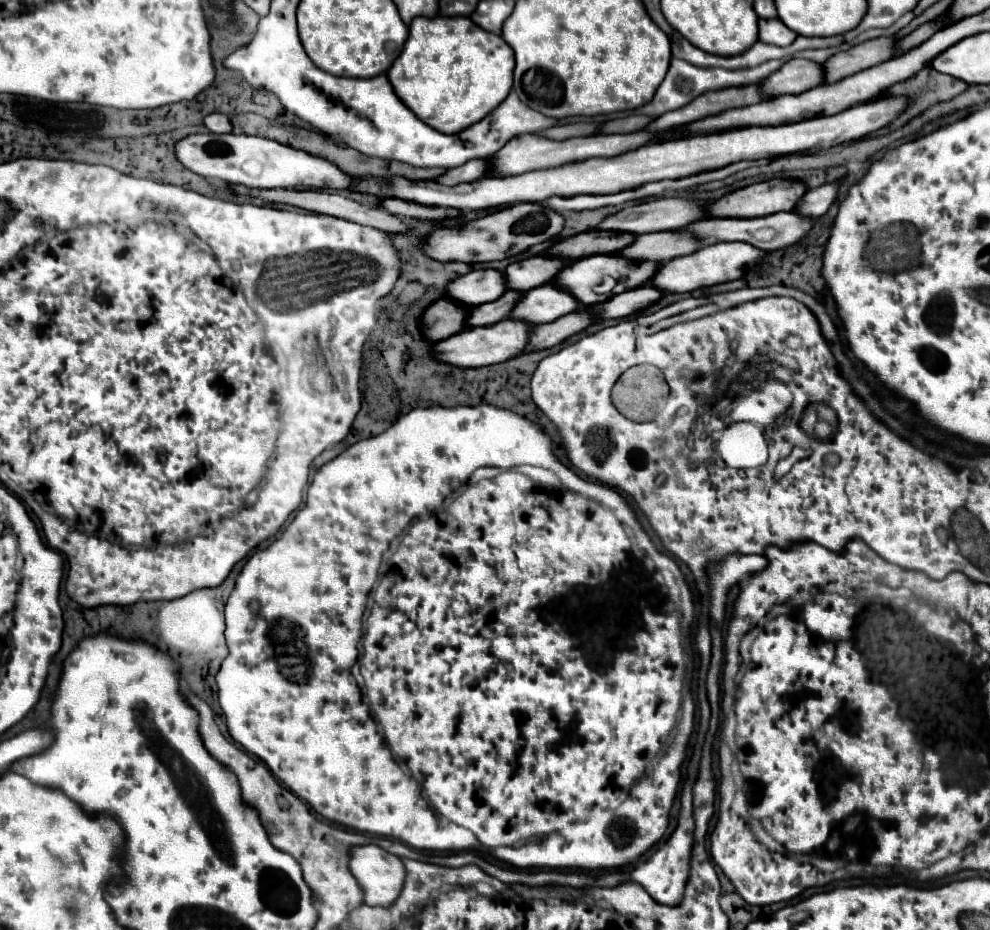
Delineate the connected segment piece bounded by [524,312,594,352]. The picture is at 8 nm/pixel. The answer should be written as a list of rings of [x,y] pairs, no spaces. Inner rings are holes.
[[[572,312],[572,314],[566,314],[566,316],[550,322],[550,324],[534,326],[528,336],[528,344],[524,346],[524,352],[552,348],[552,346],[560,344],[562,340],[570,338],[572,334],[584,330],[590,324],[594,324],[592,316],[588,316],[586,312]]]

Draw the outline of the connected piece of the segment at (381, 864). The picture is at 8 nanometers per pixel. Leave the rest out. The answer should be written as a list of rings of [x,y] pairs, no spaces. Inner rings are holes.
[[[354,846],[348,858],[348,870],[364,892],[364,904],[390,906],[404,884],[404,866],[398,856],[380,846]]]

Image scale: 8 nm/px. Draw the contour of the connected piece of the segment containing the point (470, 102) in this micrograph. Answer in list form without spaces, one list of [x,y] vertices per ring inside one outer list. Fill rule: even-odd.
[[[468,16],[414,18],[402,54],[388,70],[398,98],[428,126],[456,134],[490,114],[512,88],[514,54],[502,36],[480,30]]]

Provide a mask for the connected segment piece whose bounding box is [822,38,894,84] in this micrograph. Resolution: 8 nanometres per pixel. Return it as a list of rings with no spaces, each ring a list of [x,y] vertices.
[[[876,38],[866,40],[858,46],[852,46],[846,52],[838,52],[822,64],[824,84],[838,82],[840,78],[862,72],[864,68],[872,68],[892,56],[894,38]]]

